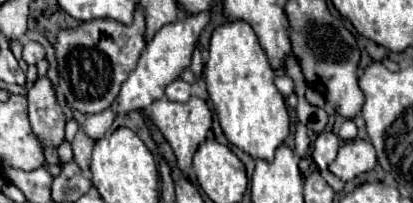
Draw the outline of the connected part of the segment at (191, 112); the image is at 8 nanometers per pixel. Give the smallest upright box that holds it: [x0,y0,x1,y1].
[147,96,211,178]

